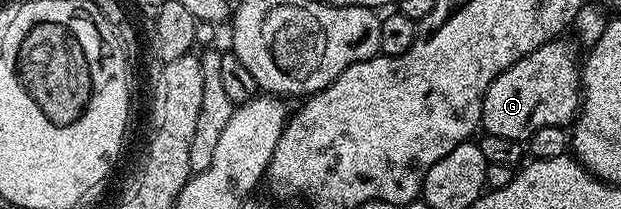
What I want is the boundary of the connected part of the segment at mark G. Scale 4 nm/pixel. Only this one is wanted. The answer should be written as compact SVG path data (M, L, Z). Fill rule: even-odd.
M560 43L538 46L538 50L526 54L526 58L514 62L514 66L490 82L480 115L487 135L524 142L534 130L567 125L577 115L582 99L581 65L572 57L571 46Z

